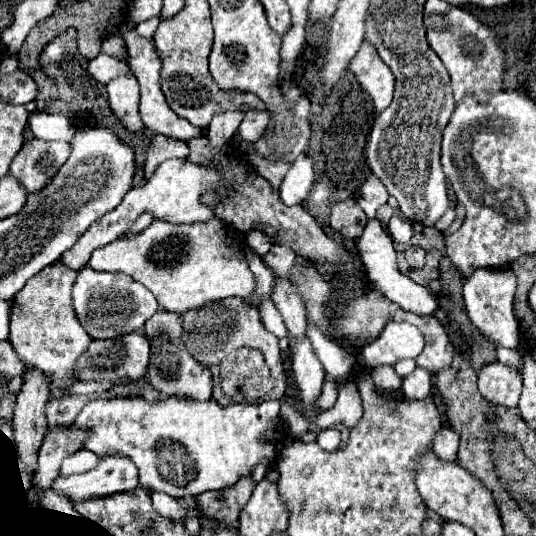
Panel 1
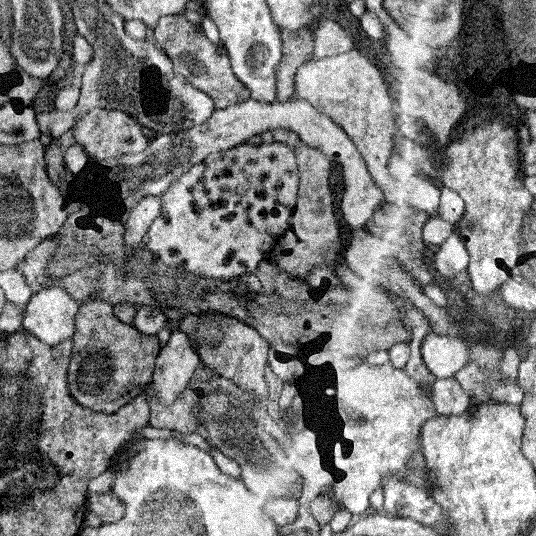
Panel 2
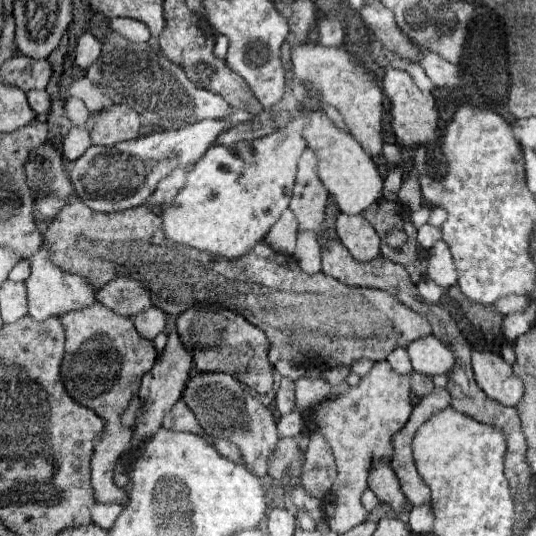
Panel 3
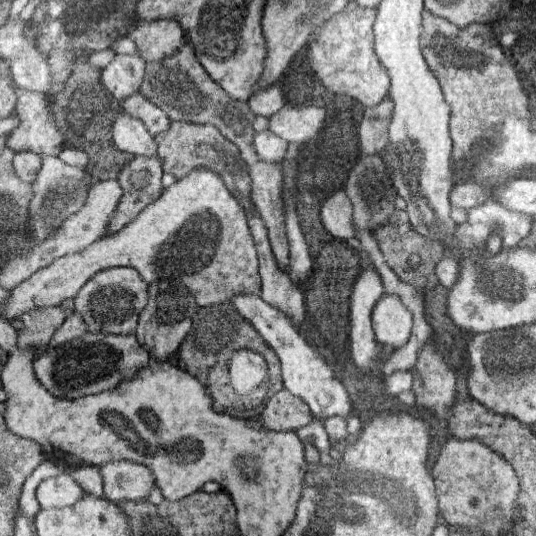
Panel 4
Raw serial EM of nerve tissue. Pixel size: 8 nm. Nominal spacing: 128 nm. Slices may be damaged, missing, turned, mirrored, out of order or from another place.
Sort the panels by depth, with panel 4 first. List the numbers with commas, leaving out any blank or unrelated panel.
4, 1, 3, 2

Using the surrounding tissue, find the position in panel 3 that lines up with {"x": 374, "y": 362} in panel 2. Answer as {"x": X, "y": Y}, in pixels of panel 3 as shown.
{"x": 372, "y": 370}

